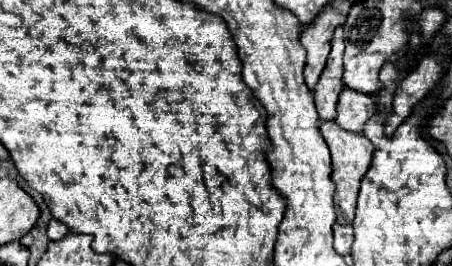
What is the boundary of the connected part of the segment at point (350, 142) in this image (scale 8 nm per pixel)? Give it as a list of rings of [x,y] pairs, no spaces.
[[[322,121],[320,133],[324,135],[324,139],[330,147],[330,153],[332,153],[332,181],[336,185],[334,203],[340,209],[340,213],[336,213],[338,215],[336,221],[338,223],[352,223],[354,209],[356,209],[356,197],[358,197],[358,189],[360,189],[360,179],[364,177],[364,173],[370,167],[374,145],[370,143],[370,139],[364,133],[346,131],[346,129],[338,127],[338,123],[334,123],[334,121]]]

